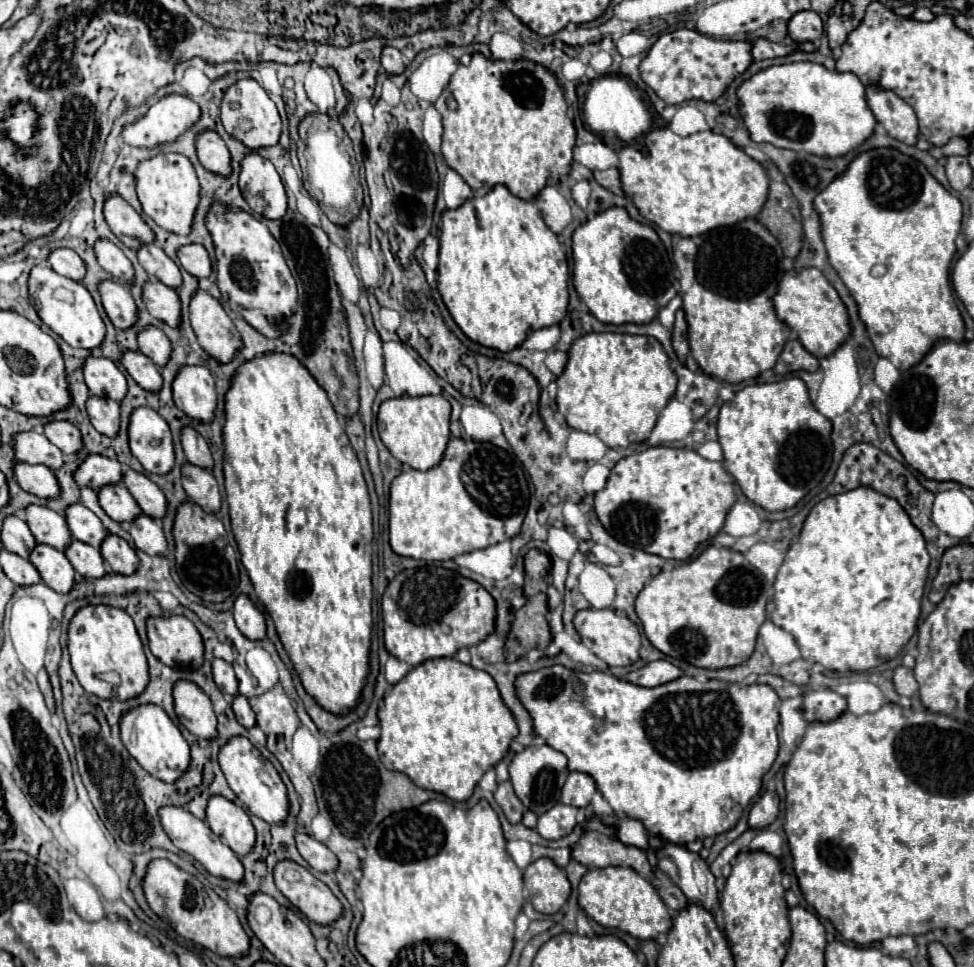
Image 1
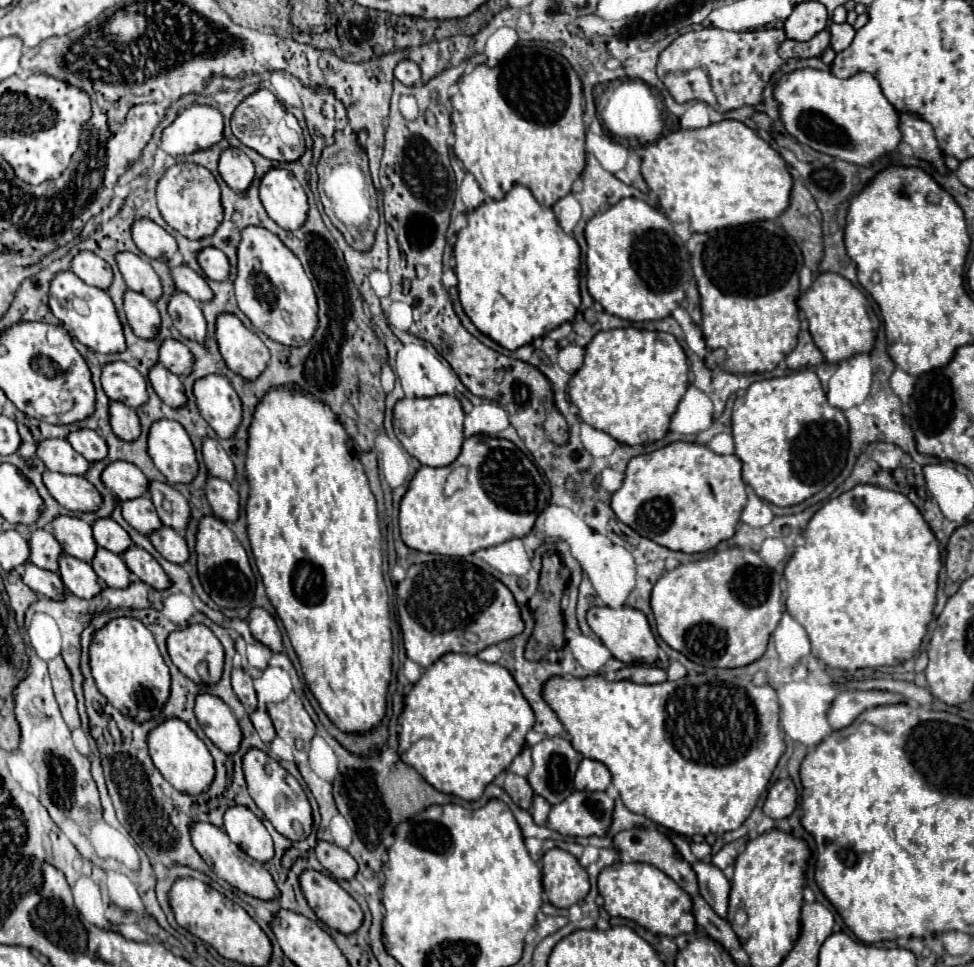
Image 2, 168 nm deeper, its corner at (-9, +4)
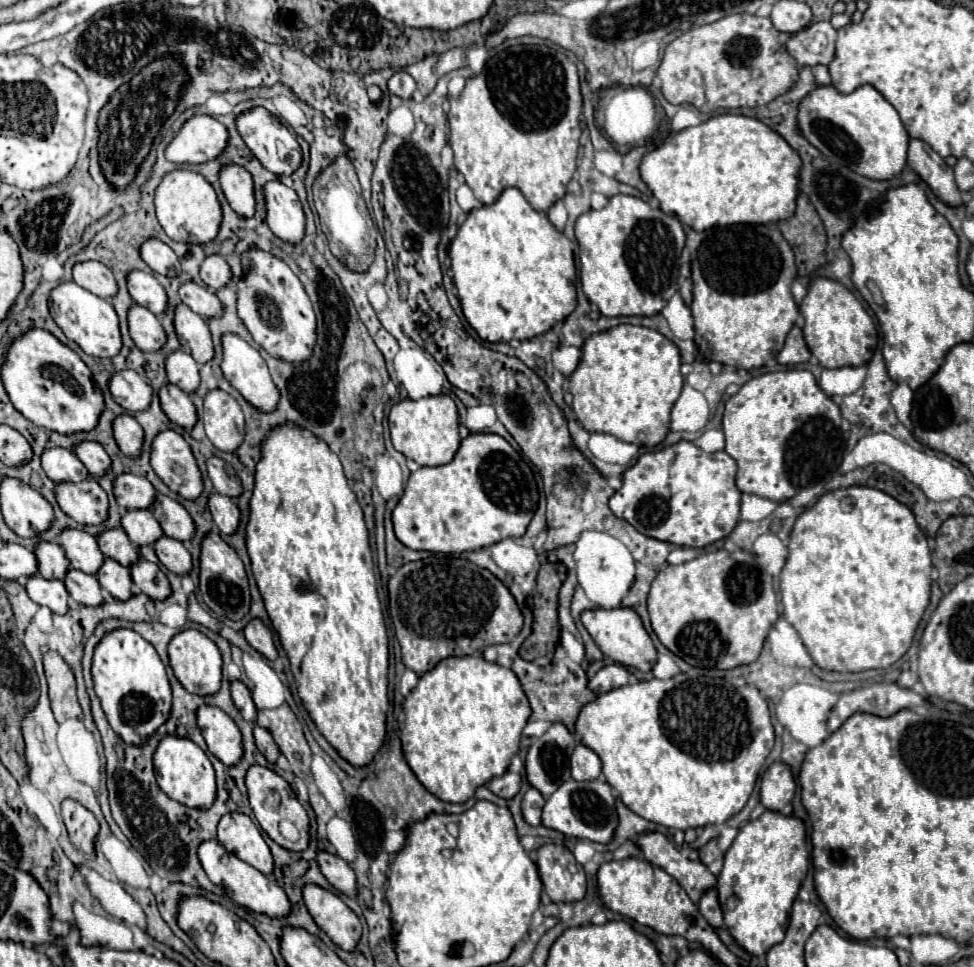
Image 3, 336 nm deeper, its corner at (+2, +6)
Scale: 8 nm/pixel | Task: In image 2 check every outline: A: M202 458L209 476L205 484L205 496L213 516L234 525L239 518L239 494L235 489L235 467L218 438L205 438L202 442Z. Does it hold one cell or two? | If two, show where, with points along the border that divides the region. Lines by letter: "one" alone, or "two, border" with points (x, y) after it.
A: two, border (210, 475), (222, 477), (234, 484)

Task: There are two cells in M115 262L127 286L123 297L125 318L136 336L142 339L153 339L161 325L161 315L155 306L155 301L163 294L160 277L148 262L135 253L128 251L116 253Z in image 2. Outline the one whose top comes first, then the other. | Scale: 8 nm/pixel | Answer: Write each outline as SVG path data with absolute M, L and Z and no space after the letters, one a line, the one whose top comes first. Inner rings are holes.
M122 251L116 253L115 262L127 289L144 294L150 301L157 301L163 294L160 277L148 262L142 260L137 254Z
M127 289L124 292L123 306L125 318L134 334L142 339L153 339L159 332L161 315L155 301L145 298L144 294Z

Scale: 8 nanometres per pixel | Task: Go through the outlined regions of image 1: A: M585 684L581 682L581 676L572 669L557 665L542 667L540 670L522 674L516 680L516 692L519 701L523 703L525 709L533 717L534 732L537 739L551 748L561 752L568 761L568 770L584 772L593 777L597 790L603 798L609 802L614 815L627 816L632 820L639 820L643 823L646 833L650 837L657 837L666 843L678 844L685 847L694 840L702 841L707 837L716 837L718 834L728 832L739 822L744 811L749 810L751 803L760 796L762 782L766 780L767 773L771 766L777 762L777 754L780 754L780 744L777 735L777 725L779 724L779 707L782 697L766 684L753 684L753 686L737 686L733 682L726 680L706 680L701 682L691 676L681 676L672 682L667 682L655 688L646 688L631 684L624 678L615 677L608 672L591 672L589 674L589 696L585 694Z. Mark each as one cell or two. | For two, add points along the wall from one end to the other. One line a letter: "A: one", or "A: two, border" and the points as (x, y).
A: one

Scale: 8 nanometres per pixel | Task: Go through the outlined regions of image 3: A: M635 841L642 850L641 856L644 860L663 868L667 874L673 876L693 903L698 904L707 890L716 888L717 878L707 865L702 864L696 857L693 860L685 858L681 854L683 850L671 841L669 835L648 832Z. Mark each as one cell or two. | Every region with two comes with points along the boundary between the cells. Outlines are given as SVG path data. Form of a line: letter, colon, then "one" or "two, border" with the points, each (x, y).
A: one

